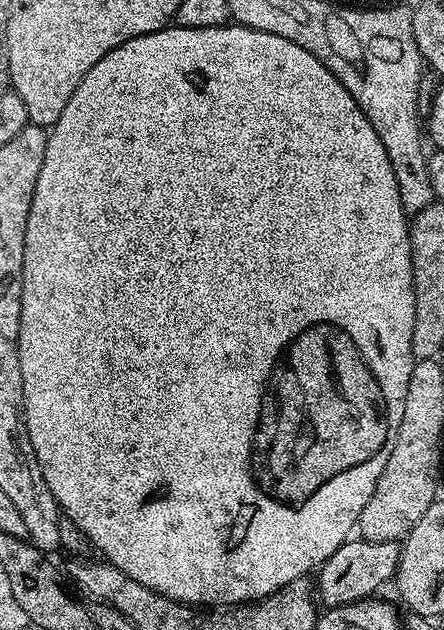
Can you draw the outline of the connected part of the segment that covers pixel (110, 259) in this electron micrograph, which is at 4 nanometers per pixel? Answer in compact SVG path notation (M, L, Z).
M228 23L221 27L201 27L200 29L180 29L168 27L158 29L156 33L141 35L137 39L129 39L121 43L105 59L93 63L93 71L81 79L77 91L65 103L65 111L61 111L61 119L50 126L45 147L45 163L41 163L41 175L37 175L37 187L33 191L33 203L29 207L29 219L25 223L25 259L23 260L23 290L21 291L21 331L17 342L21 377L24 380L23 421L27 425L28 437L35 452L36 463L43 476L53 499L59 504L59 511L64 517L73 519L81 531L85 531L88 542L104 553L106 564L117 567L129 575L129 579L137 579L141 587L149 587L149 591L157 591L169 599L181 602L182 605L196 607L222 607L225 605L241 605L260 601L262 597L273 595L281 587L293 583L293 579L307 577L311 572L324 565L346 541L356 532L361 511L365 511L365 503L373 499L373 490L377 488L377 479L381 479L381 471L385 471L385 463L389 459L390 444L383 445L377 455L365 459L365 463L357 463L357 467L349 467L349 471L341 471L341 475L333 475L329 483L325 483L323 493L319 497L311 497L299 513L291 513L291 509L279 509L279 505L271 505L267 497L259 497L255 489L251 489L251 477L247 477L247 441L251 441L251 429L255 429L255 413L259 413L259 393L263 393L263 377L267 377L267 369L271 369L271 361L275 361L275 353L279 353L279 345L291 337L291 333L299 333L307 321L319 321L324 317L327 325L341 327L353 339L357 351L361 351L363 362L377 379L383 396L383 410L387 416L387 431L393 435L401 427L401 419L405 416L405 398L409 396L409 375L413 375L416 359L413 355L412 336L414 327L414 271L410 259L410 231L408 229L409 214L401 207L401 194L397 191L397 179L393 176L393 163L389 163L389 154L385 152L385 143L381 143L381 135L373 131L373 123L365 119L365 111L345 91L341 79L317 59L305 47L297 47L289 39L281 35L269 35L269 31L257 31L247 25Z

